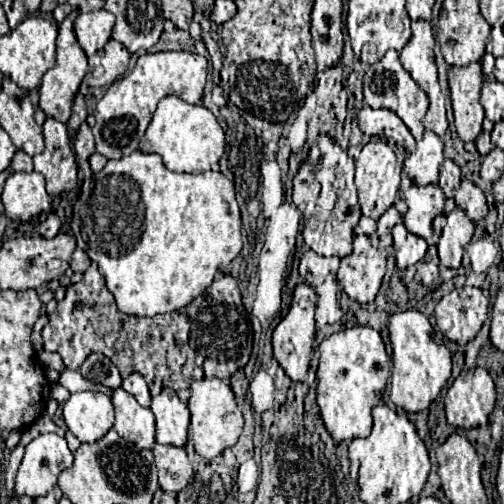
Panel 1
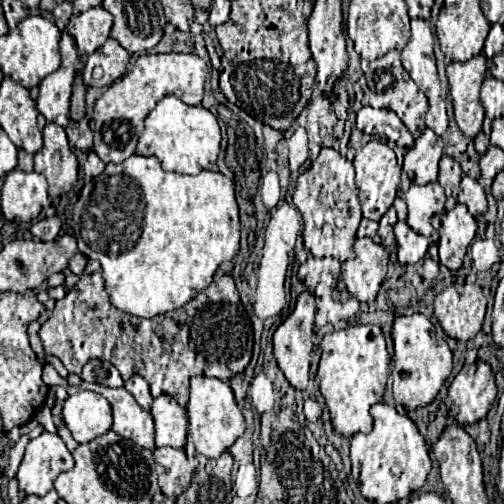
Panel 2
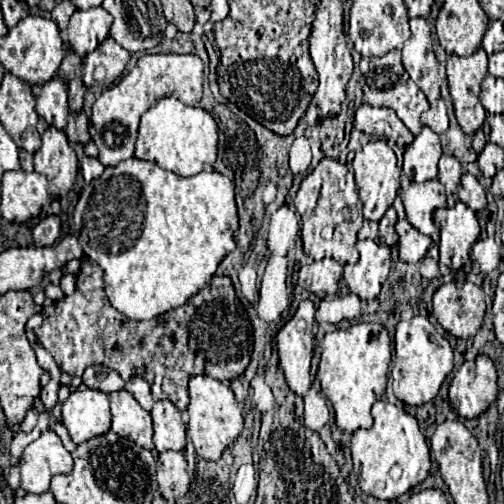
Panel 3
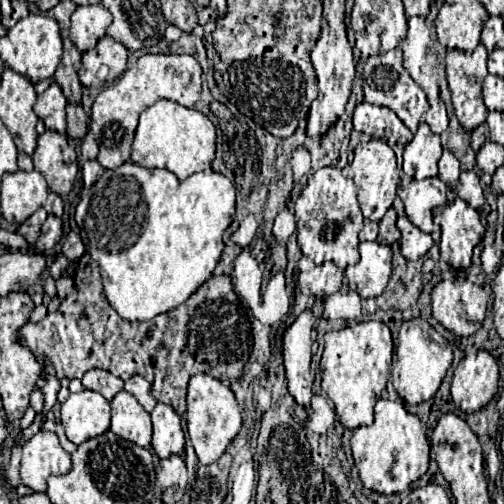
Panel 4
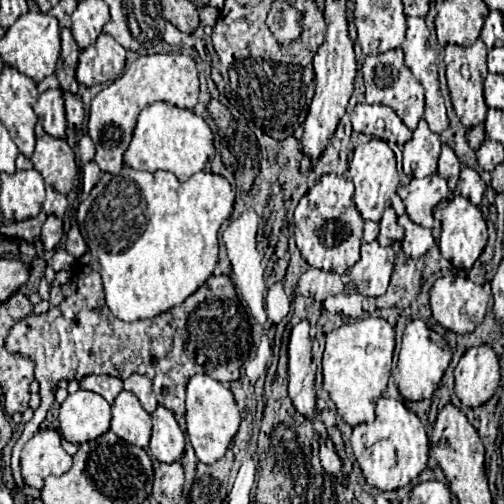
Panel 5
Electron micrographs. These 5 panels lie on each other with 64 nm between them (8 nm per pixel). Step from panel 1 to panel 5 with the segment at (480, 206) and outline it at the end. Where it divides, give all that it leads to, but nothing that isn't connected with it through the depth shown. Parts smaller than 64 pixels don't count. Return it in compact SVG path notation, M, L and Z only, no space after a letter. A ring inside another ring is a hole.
M462 166L460 170L460 180L458 180L458 188L460 188L460 194L466 196L472 204L480 204L482 200L482 194L484 194L484 182L480 178L480 174L474 170L474 168L468 168L468 166Z

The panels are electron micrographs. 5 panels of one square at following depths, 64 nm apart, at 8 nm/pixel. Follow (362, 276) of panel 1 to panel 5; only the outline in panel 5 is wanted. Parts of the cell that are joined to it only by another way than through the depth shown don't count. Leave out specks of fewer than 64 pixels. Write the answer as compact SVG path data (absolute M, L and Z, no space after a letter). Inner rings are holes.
M376 240L362 244L362 258L350 268L354 288L362 296L380 296L386 292L394 268L392 246L380 246Z

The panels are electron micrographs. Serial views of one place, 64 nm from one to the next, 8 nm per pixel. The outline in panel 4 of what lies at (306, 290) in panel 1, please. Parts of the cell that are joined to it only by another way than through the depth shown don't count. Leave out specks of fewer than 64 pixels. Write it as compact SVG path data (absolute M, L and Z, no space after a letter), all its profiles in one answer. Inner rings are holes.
M306 310L284 332L284 366L286 366L288 392L302 408L306 408L312 400L314 374L310 370L310 358L312 358L310 348L312 348L314 324L316 320L312 312Z

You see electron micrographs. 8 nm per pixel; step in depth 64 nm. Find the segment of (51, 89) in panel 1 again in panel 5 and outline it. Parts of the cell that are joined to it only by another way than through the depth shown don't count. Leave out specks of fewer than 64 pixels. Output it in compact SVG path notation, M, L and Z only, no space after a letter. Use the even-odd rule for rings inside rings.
M46 90L40 94L34 104L34 112L38 116L38 124L42 124L44 132L56 138L64 138L66 118L64 118L64 98L62 90Z

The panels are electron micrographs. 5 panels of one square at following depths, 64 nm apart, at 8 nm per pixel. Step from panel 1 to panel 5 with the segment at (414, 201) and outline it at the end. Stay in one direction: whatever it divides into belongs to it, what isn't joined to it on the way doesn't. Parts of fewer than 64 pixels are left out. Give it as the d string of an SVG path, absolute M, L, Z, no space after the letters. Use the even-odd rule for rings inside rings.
M438 174L426 176L426 178L412 178L408 184L408 196L404 198L406 214L410 216L412 222L432 228L434 218L432 218L432 208L448 196L448 186L446 180L440 178Z

